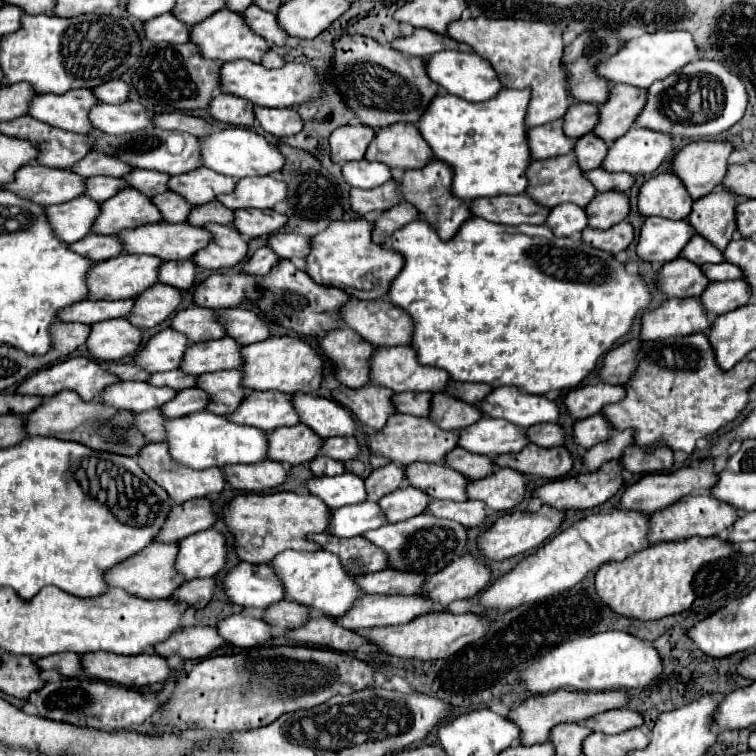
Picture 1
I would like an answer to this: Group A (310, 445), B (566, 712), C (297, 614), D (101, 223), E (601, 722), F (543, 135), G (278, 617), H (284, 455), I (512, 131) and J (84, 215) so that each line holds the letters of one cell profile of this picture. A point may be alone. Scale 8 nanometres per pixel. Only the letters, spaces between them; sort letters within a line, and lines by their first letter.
A H
B
C G
D
E
F
I
J

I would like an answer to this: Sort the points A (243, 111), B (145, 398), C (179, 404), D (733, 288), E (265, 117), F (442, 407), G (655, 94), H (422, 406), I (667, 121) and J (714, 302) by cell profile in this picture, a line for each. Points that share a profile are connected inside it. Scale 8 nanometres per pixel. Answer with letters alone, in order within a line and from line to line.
A
B
C
D J
E
F
G I
H

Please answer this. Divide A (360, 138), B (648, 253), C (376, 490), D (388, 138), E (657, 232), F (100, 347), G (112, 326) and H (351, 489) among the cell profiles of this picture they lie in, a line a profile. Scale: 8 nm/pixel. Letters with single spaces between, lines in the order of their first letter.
A
B E
C
D
F G
H

